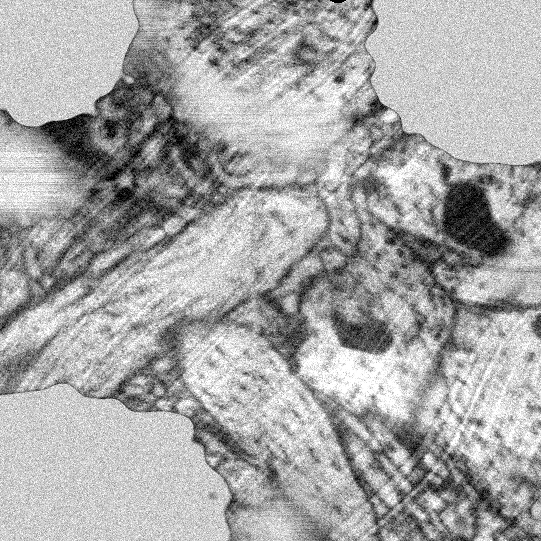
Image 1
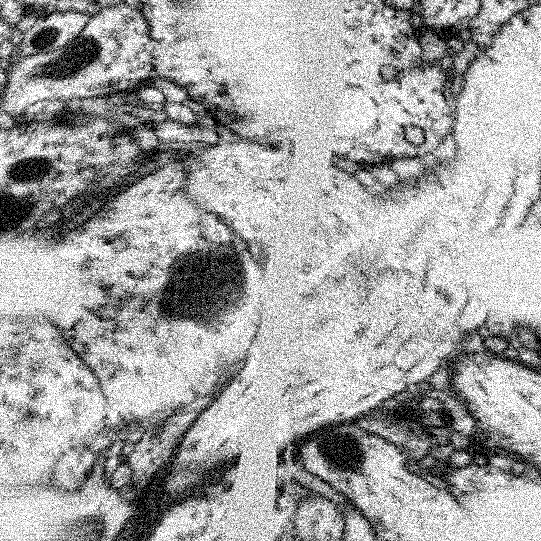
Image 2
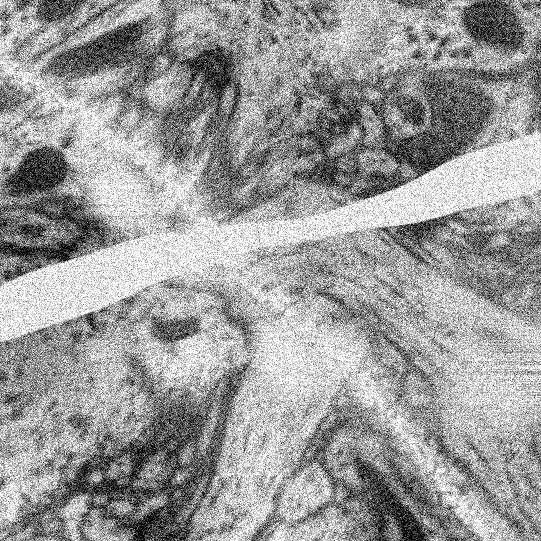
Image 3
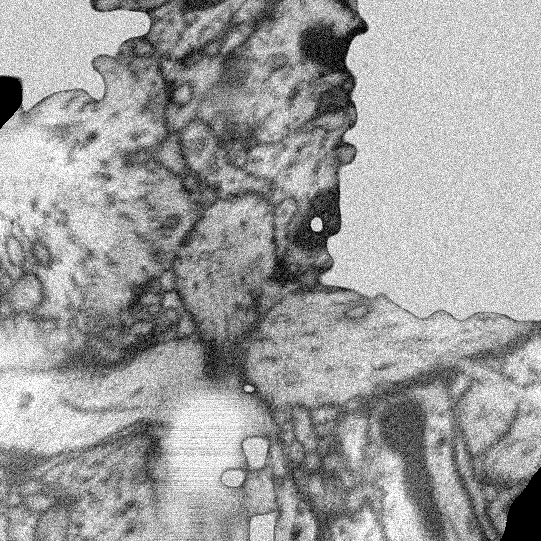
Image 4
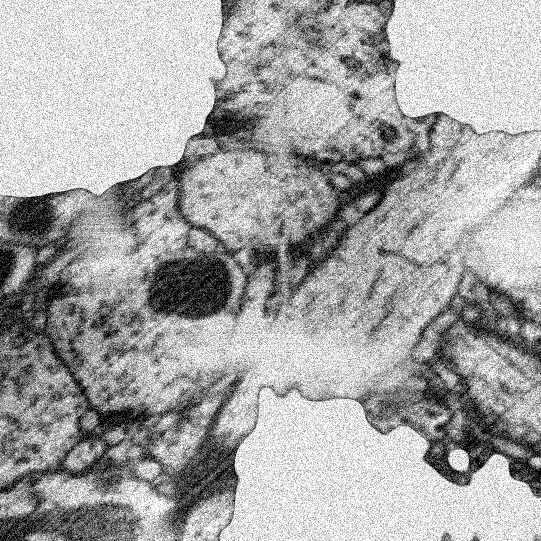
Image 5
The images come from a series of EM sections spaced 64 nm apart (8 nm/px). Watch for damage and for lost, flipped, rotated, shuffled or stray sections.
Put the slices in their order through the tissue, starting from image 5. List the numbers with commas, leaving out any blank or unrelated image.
5, 2, 4, 1, 3

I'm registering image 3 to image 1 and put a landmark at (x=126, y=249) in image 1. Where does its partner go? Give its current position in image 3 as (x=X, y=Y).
(x=428, y=261)

